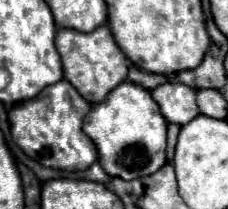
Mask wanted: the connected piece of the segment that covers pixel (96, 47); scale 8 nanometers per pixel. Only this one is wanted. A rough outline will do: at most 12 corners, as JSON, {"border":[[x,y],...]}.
{"border":[[108,26],[58,30],[64,78],[98,104],[128,76]]}

